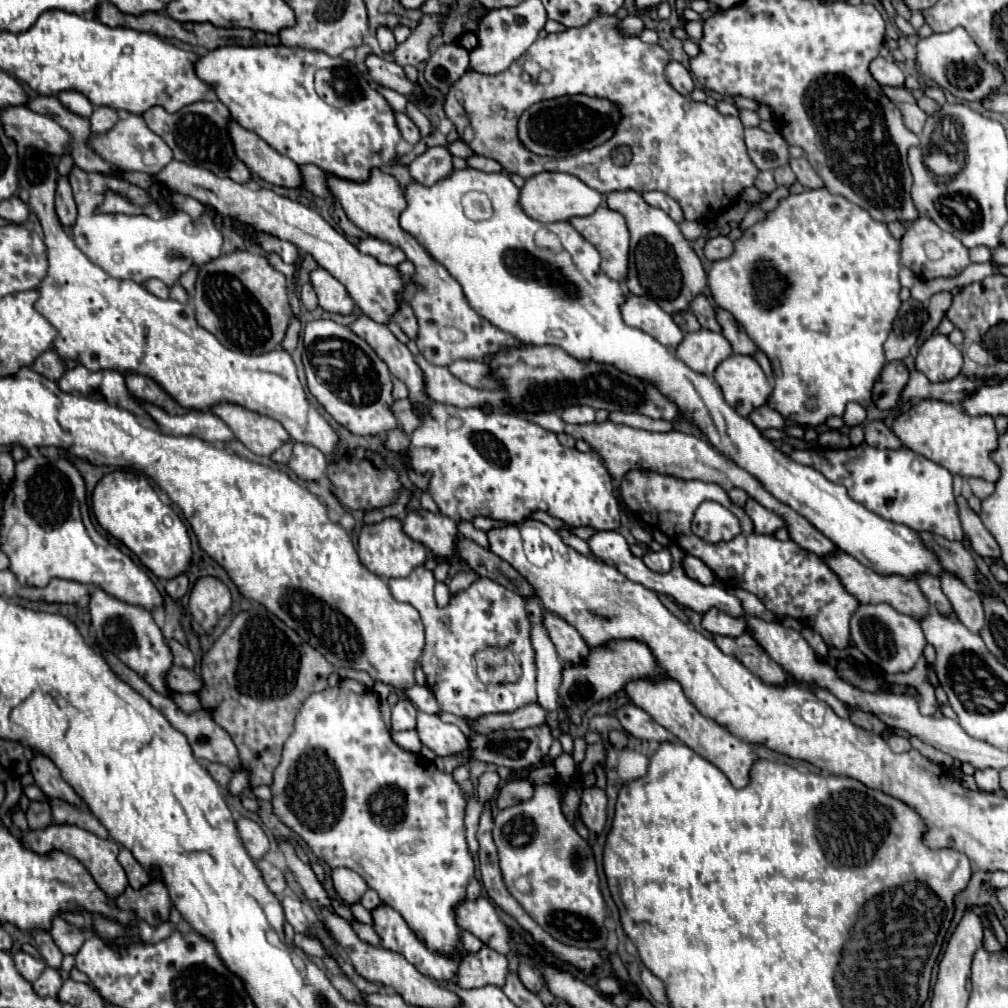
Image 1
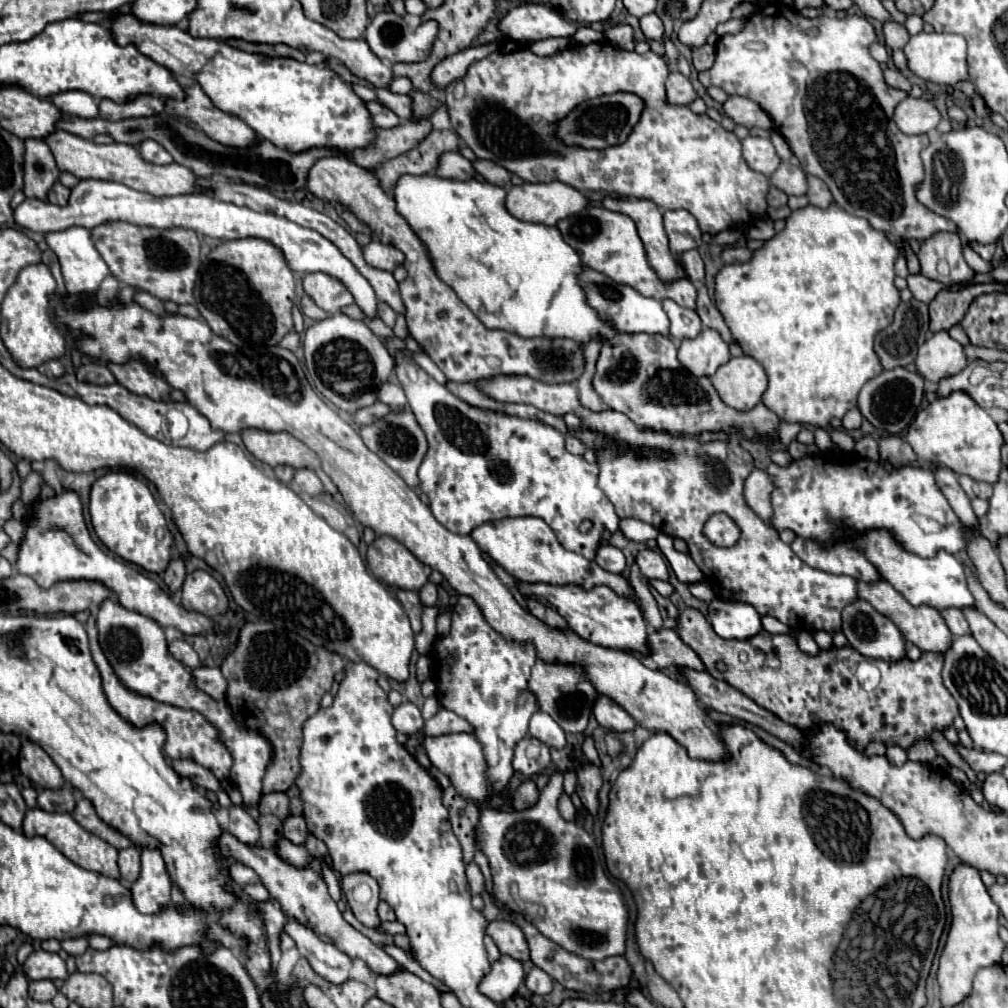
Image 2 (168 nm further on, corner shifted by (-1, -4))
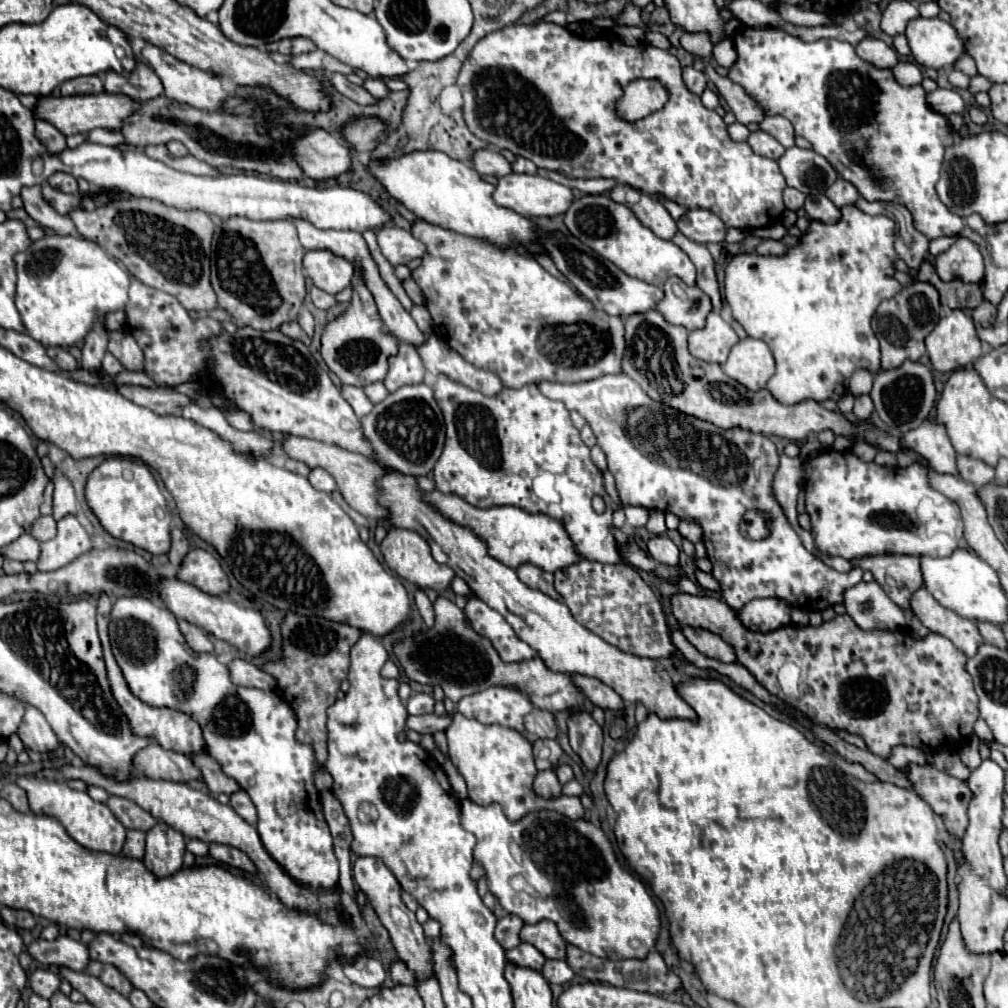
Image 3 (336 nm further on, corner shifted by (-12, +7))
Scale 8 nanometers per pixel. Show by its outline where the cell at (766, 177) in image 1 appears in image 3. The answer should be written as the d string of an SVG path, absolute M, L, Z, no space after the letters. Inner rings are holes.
M786 188L784 190L784 204L786 204L786 208L788 210L798 210L798 208L802 208L802 204L804 204L804 194L800 194L800 190L796 190L796 188Z

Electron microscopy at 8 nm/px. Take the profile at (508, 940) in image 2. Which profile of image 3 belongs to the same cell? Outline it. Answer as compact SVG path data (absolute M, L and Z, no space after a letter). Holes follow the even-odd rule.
M554 922L524 924L520 930L520 940L530 942L546 958L564 958L564 938L560 936Z

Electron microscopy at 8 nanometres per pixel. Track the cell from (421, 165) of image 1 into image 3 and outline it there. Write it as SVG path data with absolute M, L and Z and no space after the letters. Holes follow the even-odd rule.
M476 150L476 154L472 154L472 164L480 174L490 174L498 178L512 172L510 162L500 152L492 150Z

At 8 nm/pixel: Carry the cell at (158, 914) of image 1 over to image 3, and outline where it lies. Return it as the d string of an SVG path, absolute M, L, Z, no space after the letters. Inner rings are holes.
M158 822L146 834L144 866L156 874L156 878L168 878L182 870L182 856L186 852L184 836L172 826Z

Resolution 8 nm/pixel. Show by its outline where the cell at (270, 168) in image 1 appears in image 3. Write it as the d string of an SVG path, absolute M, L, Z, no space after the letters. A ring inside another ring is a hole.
M146 44L146 48L142 50L142 56L144 60L152 66L152 70L158 74L158 78L162 80L164 84L164 92L168 98L176 100L176 102L182 102L182 104L190 104L192 108L198 108L198 110L222 110L224 106L224 100L230 98L230 94L222 88L220 84L220 78L216 78L214 74L208 74L208 72L202 72L200 68L194 68L178 58L174 58L172 54L160 50L158 46L152 46L152 44Z

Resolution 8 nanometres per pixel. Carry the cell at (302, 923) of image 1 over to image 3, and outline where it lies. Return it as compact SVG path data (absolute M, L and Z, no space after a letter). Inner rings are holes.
M372 954L372 958L360 958L360 962L352 962L352 966L340 966L348 980L352 980L358 986L364 988L376 988L382 986L386 972L382 962Z

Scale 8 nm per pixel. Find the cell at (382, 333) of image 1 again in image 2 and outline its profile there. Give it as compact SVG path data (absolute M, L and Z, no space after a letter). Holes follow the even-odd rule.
M391 339L385 343L389 353L395 357L397 379L407 395L407 407L415 413L417 423L427 435L429 451L419 467L421 491L429 497L429 507L435 519L445 525L453 533L471 533L481 523L505 517L539 517L543 519L557 535L559 543L593 561L601 543L603 531L619 529L619 517L611 505L611 501L597 487L597 463L587 463L583 457L571 455L565 449L565 435L555 427L545 425L535 419L521 419L517 415L507 415L501 411L487 411L473 407L453 395L445 385L437 383L423 369L419 369L413 361L403 359L401 349L405 343L401 339ZM583 519L593 521L593 529L587 533L579 531Z

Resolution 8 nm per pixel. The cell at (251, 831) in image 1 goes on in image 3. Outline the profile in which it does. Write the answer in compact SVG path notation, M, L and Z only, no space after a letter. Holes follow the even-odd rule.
M238 790L230 796L230 806L236 810L236 814L240 818L244 818L248 824L256 824L256 806L252 804L252 800L248 798L248 794L244 790Z

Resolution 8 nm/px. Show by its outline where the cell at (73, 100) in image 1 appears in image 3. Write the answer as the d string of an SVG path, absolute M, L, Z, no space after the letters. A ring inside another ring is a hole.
M80 76L80 78L72 78L66 80L60 86L62 96L72 96L72 94L100 94L104 92L104 84L100 80L100 76Z

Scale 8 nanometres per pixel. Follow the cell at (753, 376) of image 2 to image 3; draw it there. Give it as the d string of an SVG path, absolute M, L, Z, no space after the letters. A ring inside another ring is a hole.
M744 338L730 350L722 370L748 390L762 390L774 374L776 362L762 340Z

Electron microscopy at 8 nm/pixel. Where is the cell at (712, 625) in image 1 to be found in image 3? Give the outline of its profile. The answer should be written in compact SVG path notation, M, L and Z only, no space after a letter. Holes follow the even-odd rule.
M756 598L736 614L748 630L770 632L790 624L790 604L778 598Z

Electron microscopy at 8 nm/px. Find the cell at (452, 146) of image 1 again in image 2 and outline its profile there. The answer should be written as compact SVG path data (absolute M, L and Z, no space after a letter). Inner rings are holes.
M483 159L475 161L473 165L475 165L477 173L483 175L491 185L497 185L497 187L507 187L507 185L509 185L511 173L509 173L505 167L497 165L497 163L493 163L493 161L483 161Z

